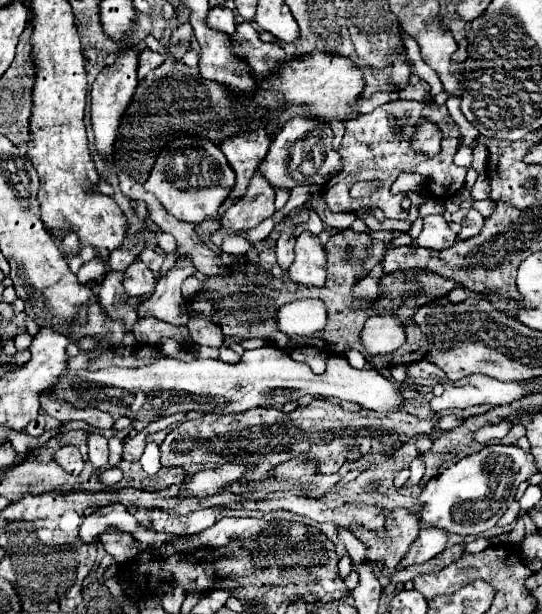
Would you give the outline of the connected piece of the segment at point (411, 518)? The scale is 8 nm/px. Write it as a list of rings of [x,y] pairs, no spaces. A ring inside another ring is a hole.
[[[396,508],[386,517],[385,527],[380,534],[368,528],[360,530],[360,524],[352,524],[350,532],[366,546],[368,562],[382,560],[386,568],[396,568],[420,532],[420,516],[412,510]]]

